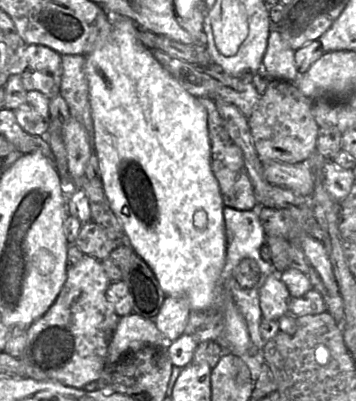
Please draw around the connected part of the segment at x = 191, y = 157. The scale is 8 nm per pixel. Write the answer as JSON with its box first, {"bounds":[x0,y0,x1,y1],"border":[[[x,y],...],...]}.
{"bounds":[85,17,265,382],"border":[[[113,17],[113,27],[106,44],[85,55],[85,75],[95,133],[94,152],[105,195],[123,226],[126,242],[152,270],[166,296],[185,298],[193,311],[221,311],[224,319],[222,348],[225,353],[239,357],[256,382],[265,364],[263,350],[253,345],[244,317],[221,289],[221,274],[227,253],[224,203],[211,169],[205,108],[138,40],[135,22],[129,17]]]}

